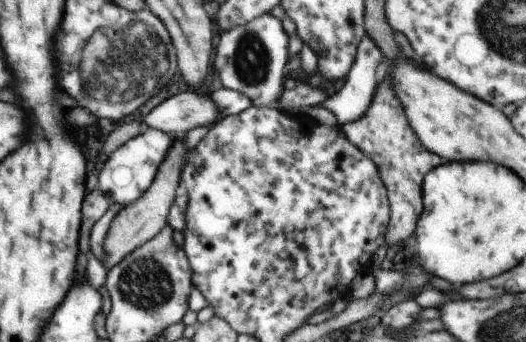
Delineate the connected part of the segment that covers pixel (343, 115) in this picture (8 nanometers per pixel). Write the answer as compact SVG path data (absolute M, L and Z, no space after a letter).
M366 35L358 45L354 64L346 75L342 89L331 97L326 108L334 113L340 127L360 119L370 107L376 93L376 73L384 55Z

